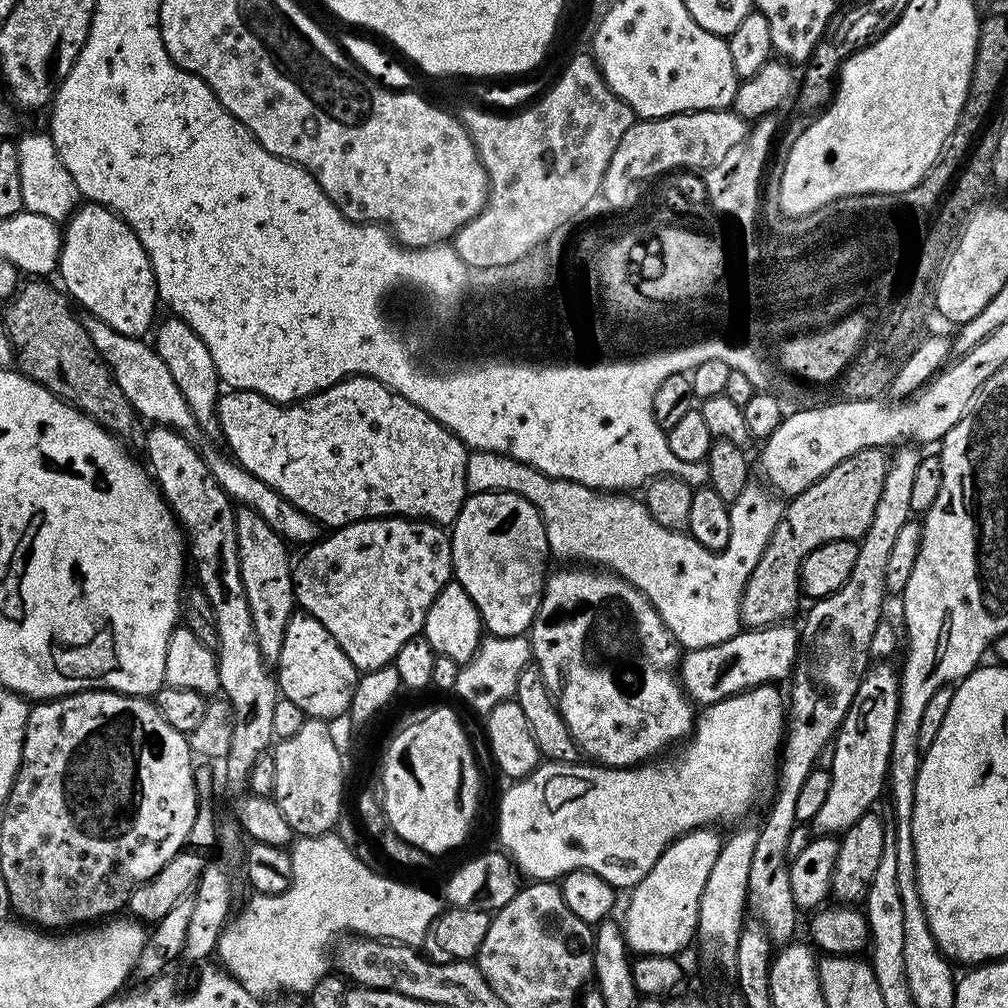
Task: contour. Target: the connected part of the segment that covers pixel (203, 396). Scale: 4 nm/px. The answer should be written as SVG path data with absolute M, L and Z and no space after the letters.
M175 314L169 315L169 317L169 320L155 325L157 328L154 347L158 358L162 358L162 362L166 362L166 370L170 370L174 382L178 382L178 390L182 390L182 394L190 406L196 428L204 431L208 436L219 437L220 419L216 413L216 402L222 395L222 381L216 372L214 358L210 358L210 350L206 346L206 342L202 342L200 335L185 320Z

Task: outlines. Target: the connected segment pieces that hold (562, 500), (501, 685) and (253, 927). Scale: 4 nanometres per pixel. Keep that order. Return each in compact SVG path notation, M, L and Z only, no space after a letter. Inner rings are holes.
M469 451L466 482L469 493L513 492L526 498L526 502L530 502L542 518L548 551L555 559L557 556L564 560L560 562L583 562L588 566L599 566L619 576L627 584L633 584L651 602L672 639L684 650L718 646L718 642L726 642L741 631L740 599L744 597L744 587L750 574L754 574L754 566L758 566L758 558L762 558L778 522L784 517L786 507L785 501L773 495L767 487L759 488L755 482L749 482L730 504L730 542L722 551L711 552L688 535L687 531L675 532L654 522L647 507L639 499L631 500L631 495L605 494L595 488L585 488L578 482L555 480L531 468L529 464L509 456L500 456L496 452Z
M485 635L478 650L458 670L458 682L454 696L465 700L474 711L487 714L502 702L513 699L518 686L518 677L533 663L532 641L527 635L496 637Z
M336 835L297 839L290 848L294 866L290 890L277 896L249 895L248 905L240 913L236 912L220 933L215 948L215 955L220 956L219 963L257 998L272 998L280 993L308 993L314 982L329 975L330 949L341 934L371 936L374 940L390 940L397 944L423 945L442 911L442 900L437 893L436 897L424 888L411 888L410 885L399 884L388 876L379 876L348 849L348 844L342 837Z

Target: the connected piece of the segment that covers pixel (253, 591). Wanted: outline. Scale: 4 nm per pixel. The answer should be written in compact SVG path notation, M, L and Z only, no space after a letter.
M236 508L236 533L242 590L246 594L246 606L250 606L258 650L266 662L276 662L280 658L282 638L286 638L286 626L298 608L292 589L294 560L288 557L290 548L286 541L252 508Z

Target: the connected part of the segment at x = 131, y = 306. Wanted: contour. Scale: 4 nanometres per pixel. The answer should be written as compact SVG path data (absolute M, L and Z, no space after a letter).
M104 206L84 207L88 208L71 213L63 233L64 247L60 250L58 276L64 279L67 295L76 304L85 304L91 315L99 316L111 328L140 330L136 328L151 325L158 297L148 251L130 225L115 212Z

